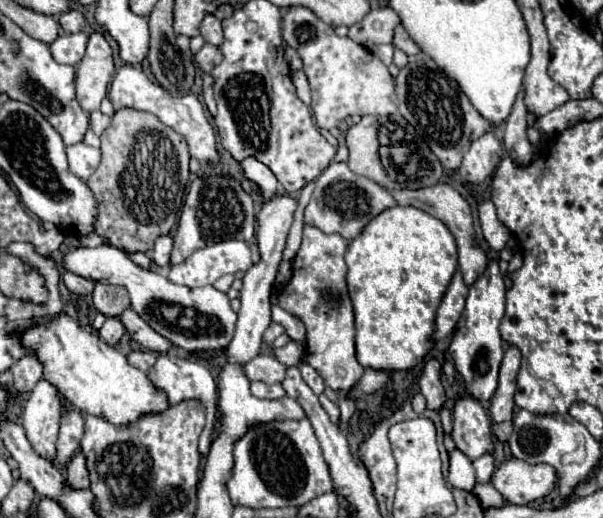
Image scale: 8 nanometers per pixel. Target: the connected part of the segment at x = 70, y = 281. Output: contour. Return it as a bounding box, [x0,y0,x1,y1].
[63,272,95,296]

